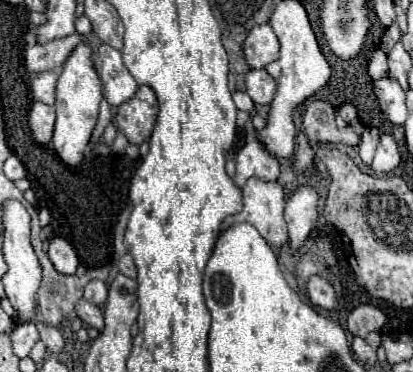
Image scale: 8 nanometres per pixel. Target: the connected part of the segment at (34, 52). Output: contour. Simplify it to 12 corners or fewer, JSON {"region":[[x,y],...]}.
{"region":[[70,34],[26,50],[30,72],[60,68],[86,36]]}

